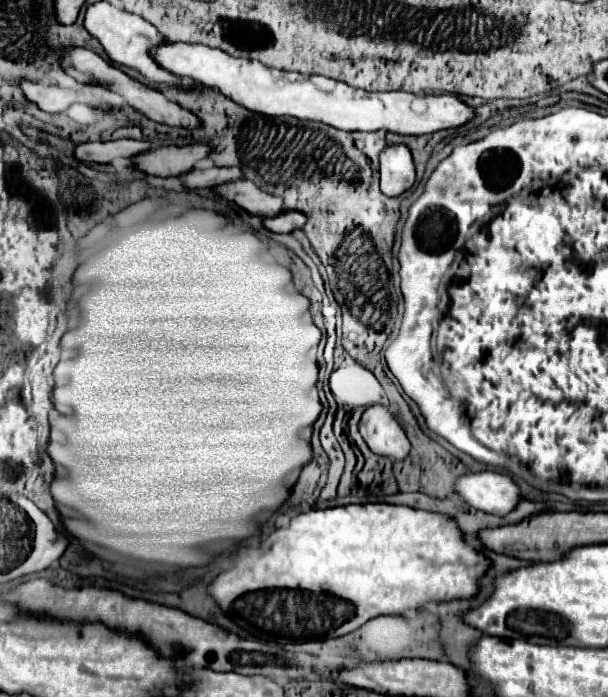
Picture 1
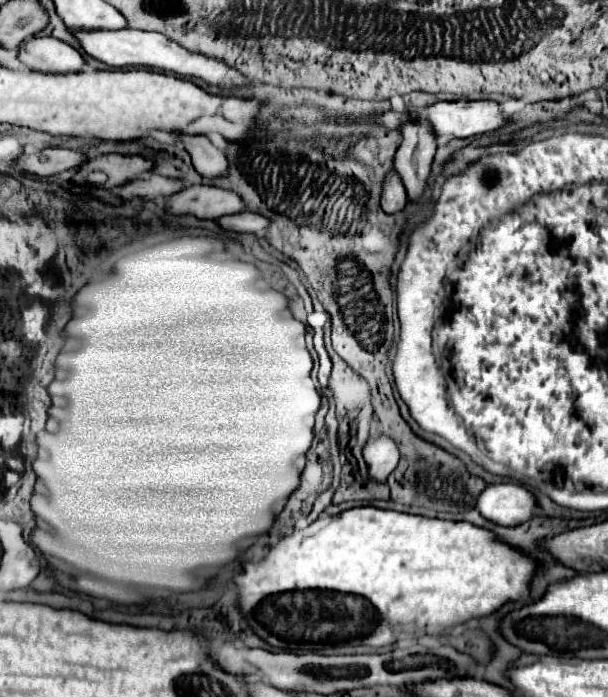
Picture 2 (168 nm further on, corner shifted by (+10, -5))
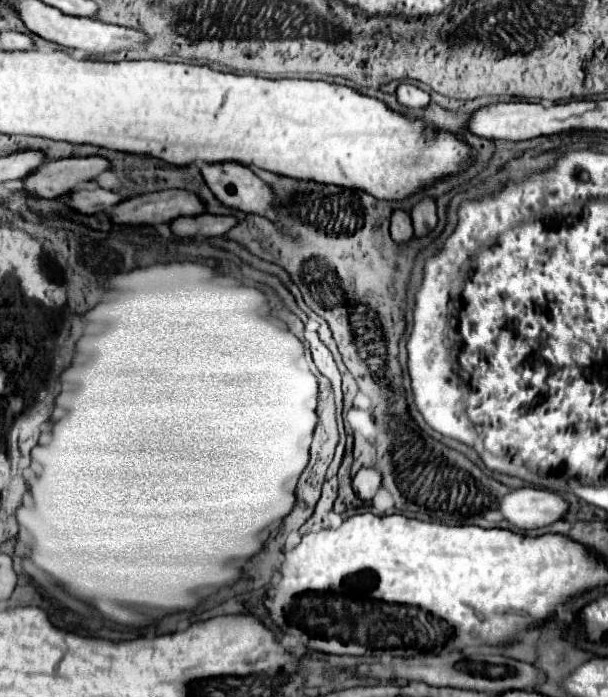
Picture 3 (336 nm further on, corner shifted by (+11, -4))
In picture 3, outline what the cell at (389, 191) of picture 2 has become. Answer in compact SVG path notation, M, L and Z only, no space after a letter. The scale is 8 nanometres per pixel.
M394 211L392 217L390 217L390 233L392 233L392 239L396 243L402 243L402 241L408 241L414 231L412 231L412 219L406 211Z

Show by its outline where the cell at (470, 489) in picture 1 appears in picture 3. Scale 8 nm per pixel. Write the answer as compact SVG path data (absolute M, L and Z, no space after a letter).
M522 487L506 493L500 503L500 511L506 521L518 529L536 529L546 527L566 513L568 503L548 491L536 487Z

